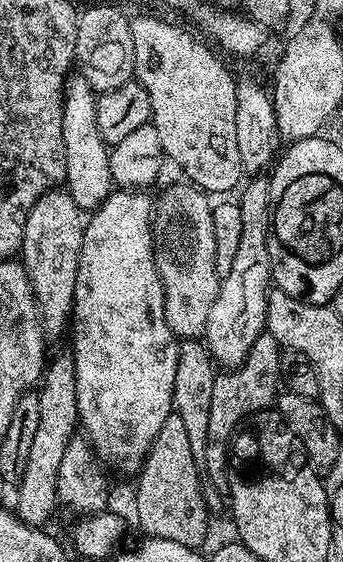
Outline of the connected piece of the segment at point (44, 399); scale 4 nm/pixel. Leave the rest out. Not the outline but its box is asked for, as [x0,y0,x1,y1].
[16,354,79,527]

